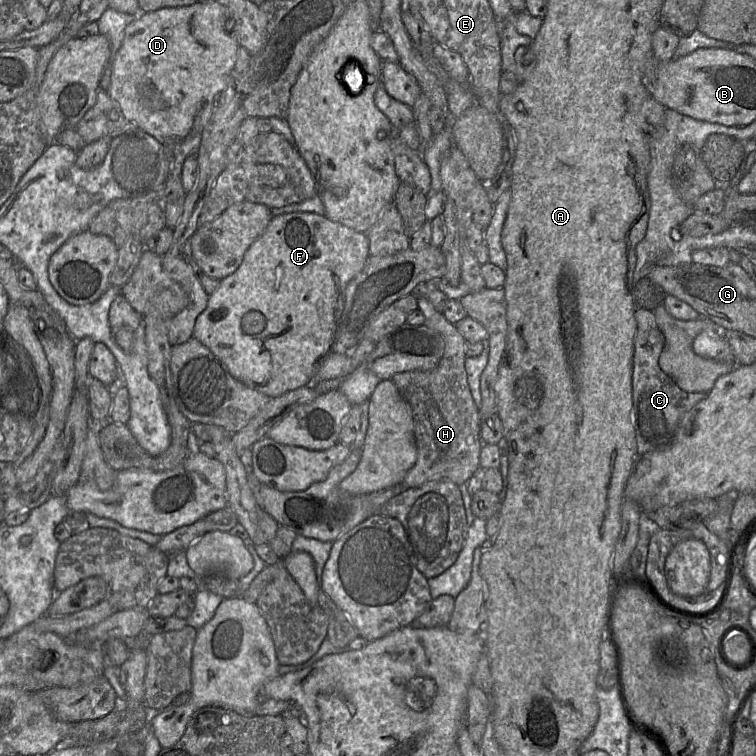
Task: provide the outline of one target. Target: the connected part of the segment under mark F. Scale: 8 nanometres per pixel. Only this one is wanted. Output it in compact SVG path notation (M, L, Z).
M289 213L275 216L263 234L246 251L239 268L233 274L221 280L218 289L209 295L206 309L195 321L193 337L218 357L236 380L270 398L276 398L289 391L308 386L334 350L338 326L345 306L346 288L363 270L369 256L369 240L366 234L334 222L326 216L316 213Z

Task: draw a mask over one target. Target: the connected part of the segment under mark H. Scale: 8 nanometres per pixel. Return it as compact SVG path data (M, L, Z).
M416 296L418 309L424 315L424 325L438 332L445 343L444 354L438 365L429 371L406 371L395 374L391 381L412 410L417 459L405 475L404 489L418 488L430 481L449 480L457 486L480 471L479 455L483 442L480 438L480 410L476 406L465 371L466 341L455 325L446 320L425 296Z

